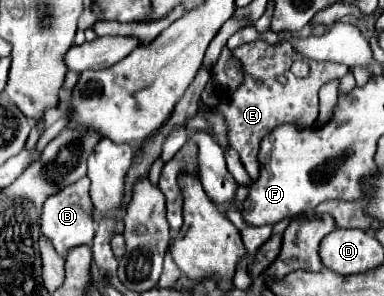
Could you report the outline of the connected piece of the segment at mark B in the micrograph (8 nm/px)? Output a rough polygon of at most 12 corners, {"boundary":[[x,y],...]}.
{"boundary":[[87,176],[48,197],[40,227],[64,257],[92,241]]}

